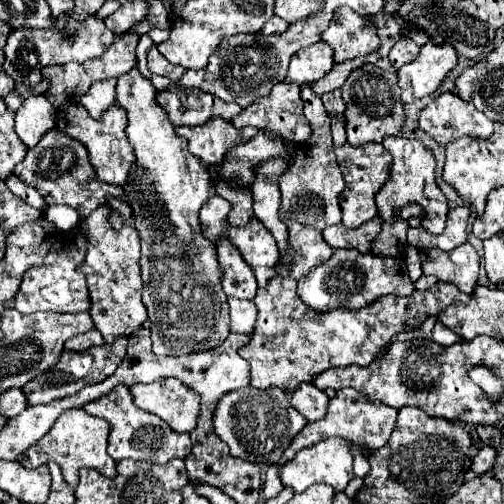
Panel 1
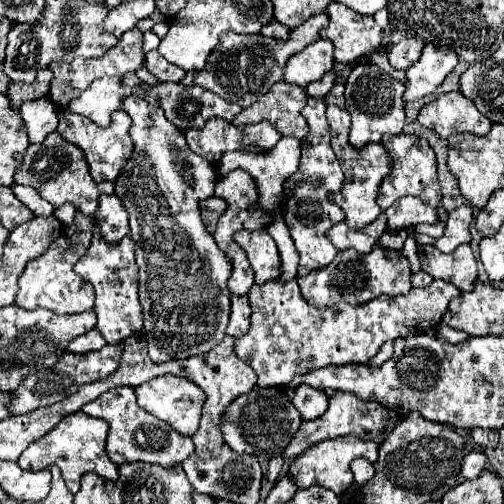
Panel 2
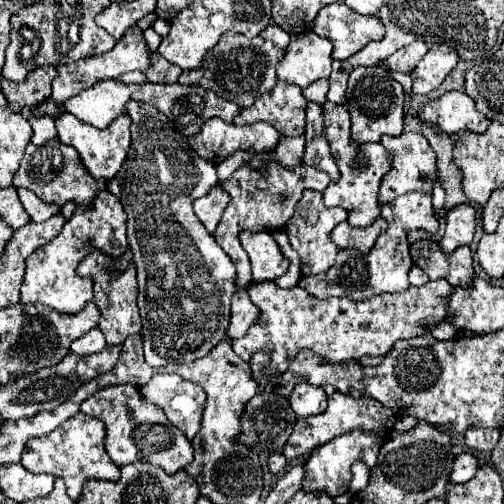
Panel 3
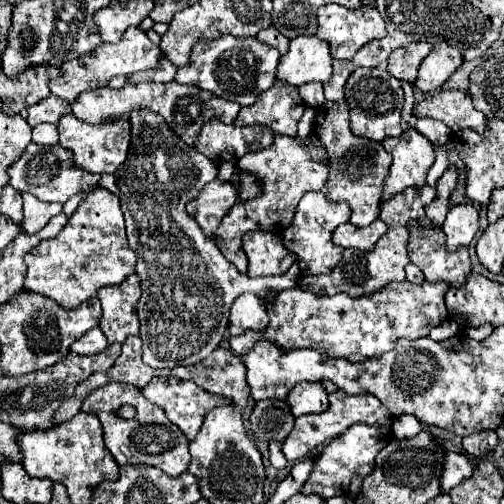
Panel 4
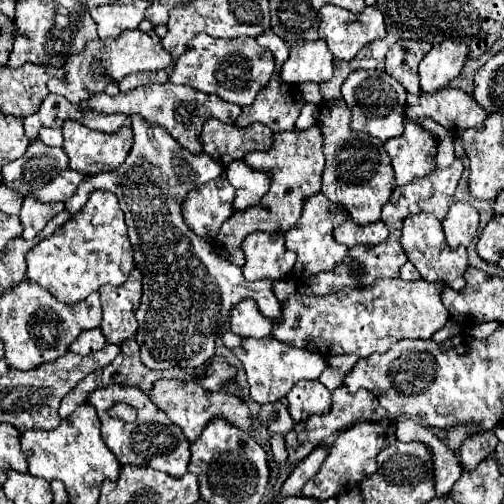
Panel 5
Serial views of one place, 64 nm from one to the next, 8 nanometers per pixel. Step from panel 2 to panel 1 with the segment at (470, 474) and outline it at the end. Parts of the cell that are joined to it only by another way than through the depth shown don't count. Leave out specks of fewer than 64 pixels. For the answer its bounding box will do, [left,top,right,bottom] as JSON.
[470,446,496,474]

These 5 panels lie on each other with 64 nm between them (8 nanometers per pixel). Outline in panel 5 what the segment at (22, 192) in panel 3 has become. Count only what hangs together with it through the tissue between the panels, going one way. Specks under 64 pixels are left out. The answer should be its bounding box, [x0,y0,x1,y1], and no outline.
[20,196,64,240]

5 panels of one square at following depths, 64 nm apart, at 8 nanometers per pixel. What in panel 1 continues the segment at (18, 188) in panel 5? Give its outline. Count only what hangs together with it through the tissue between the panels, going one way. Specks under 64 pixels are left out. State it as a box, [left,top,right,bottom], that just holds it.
[16,128,122,218]

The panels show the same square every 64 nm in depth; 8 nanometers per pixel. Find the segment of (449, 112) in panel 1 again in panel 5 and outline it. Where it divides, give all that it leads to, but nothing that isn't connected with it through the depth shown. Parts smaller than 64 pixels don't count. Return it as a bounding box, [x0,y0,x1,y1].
[404,88,488,134]

